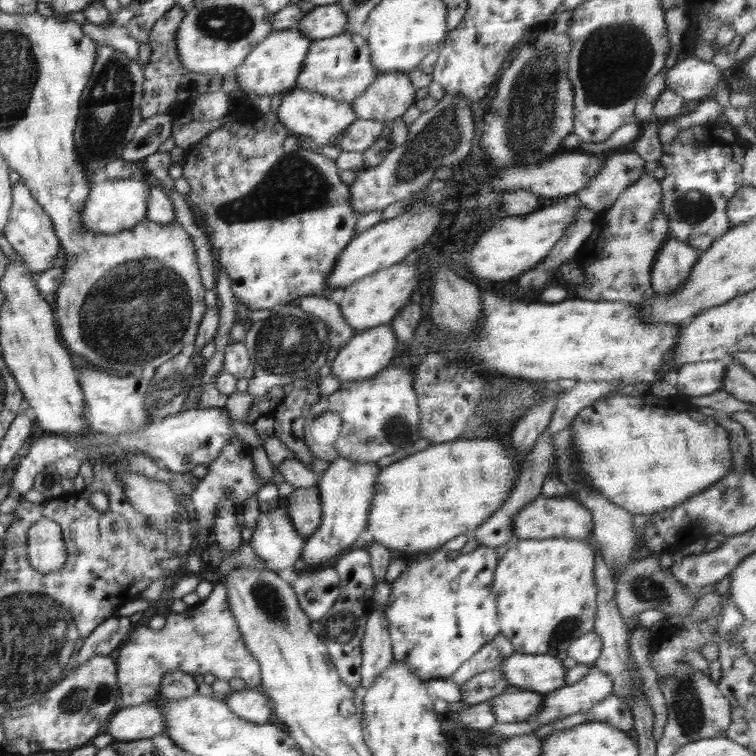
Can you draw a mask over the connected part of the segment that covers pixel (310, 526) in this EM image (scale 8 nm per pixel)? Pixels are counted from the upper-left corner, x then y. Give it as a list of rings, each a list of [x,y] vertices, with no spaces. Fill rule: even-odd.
[[[310,487],[306,489],[295,489],[288,496],[289,517],[292,519],[294,529],[300,535],[308,538],[312,536],[322,519],[322,503],[320,503],[320,489]]]

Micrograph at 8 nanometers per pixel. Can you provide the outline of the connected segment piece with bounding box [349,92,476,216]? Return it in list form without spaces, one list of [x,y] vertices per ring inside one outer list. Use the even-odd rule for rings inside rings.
[[[444,93],[442,99],[408,128],[404,144],[392,149],[388,156],[376,167],[360,169],[350,187],[350,205],[356,215],[361,216],[371,210],[384,210],[390,204],[412,197],[420,192],[436,177],[436,170],[442,166],[460,166],[468,152],[473,150],[474,116],[471,102],[458,93]]]

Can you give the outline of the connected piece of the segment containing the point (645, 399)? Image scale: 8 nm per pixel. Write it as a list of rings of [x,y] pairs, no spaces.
[[[612,394],[606,398],[598,399],[592,405],[580,410],[576,414],[574,420],[568,426],[574,433],[574,445],[576,445],[576,457],[580,459],[578,467],[582,471],[582,477],[586,481],[586,485],[592,487],[594,491],[598,491],[600,495],[608,498],[609,501],[615,502],[617,506],[628,510],[632,514],[650,514],[659,512],[660,510],[672,509],[682,502],[686,502],[688,498],[698,494],[700,490],[706,490],[710,486],[714,486],[720,478],[728,474],[728,470],[733,468],[732,451],[730,451],[730,440],[728,432],[714,419],[713,416],[706,416],[700,411],[679,412],[674,409],[674,398],[668,399],[658,397],[652,394],[644,394],[640,396]]]

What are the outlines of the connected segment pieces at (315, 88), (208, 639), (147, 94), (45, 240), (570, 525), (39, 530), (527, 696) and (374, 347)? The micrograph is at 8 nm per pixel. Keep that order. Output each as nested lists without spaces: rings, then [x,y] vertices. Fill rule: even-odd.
[[[342,34],[313,40],[310,50],[302,62],[296,87],[318,93],[340,102],[352,103],[382,72],[374,69],[370,62],[368,41],[359,34]]]
[[[215,583],[210,595],[197,605],[188,607],[182,613],[170,612],[166,616],[166,624],[159,630],[154,630],[148,625],[141,625],[129,633],[126,642],[122,642],[118,648],[117,658],[117,684],[121,696],[119,697],[119,708],[124,709],[136,704],[152,703],[156,698],[161,696],[160,680],[163,675],[174,670],[180,670],[190,675],[213,674],[215,678],[222,680],[232,680],[240,678],[248,683],[249,688],[259,688],[261,682],[260,664],[250,650],[246,648],[242,634],[238,628],[238,622],[230,610],[228,604],[228,592],[224,584]]]
[[[180,5],[173,6],[160,20],[154,23],[149,35],[149,46],[152,54],[148,63],[143,65],[144,70],[144,94],[140,99],[140,112],[143,119],[150,116],[162,115],[164,106],[172,100],[176,102],[176,78],[186,78],[188,70],[180,61],[180,55],[176,51],[176,38],[180,20],[184,20],[184,8]]]
[[[19,180],[12,187],[11,220],[7,222],[7,229],[4,236],[12,245],[14,251],[19,255],[22,262],[30,272],[39,274],[44,270],[53,267],[53,261],[59,249],[59,241],[54,233],[52,220],[39,202],[32,196],[31,190],[22,180]]]
[[[540,494],[534,498],[534,502],[528,502],[512,522],[512,537],[518,539],[552,537],[584,539],[592,534],[592,530],[594,530],[594,523],[590,510],[582,506],[573,495],[546,498]]]
[[[48,518],[32,524],[27,532],[27,554],[31,568],[38,572],[60,570],[66,562],[60,525]]]
[[[518,687],[510,688],[493,696],[488,703],[497,723],[512,723],[529,720],[542,709],[544,694]]]
[[[383,324],[378,325],[363,331],[356,332],[355,335],[336,353],[332,353],[331,373],[336,375],[340,383],[350,384],[356,381],[364,381],[379,374],[392,364],[391,358],[396,352],[398,346],[398,339],[392,331],[392,325]]]

